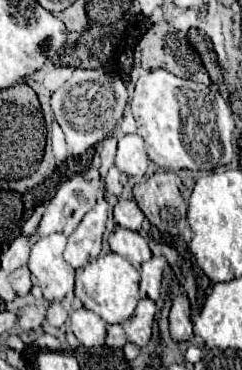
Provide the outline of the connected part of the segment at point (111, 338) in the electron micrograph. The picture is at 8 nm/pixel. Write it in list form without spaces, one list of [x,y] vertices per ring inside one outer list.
[[[110,324],[108,326],[108,338],[106,338],[106,344],[112,346],[112,348],[122,348],[126,344],[126,334],[124,334],[124,328],[120,324]]]

